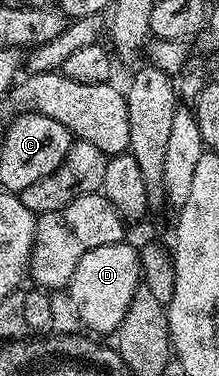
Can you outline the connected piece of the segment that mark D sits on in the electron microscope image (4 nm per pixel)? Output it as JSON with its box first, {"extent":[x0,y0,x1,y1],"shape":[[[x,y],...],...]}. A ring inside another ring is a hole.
{"extent":[68,240,143,336],"shape":[[[123,240],[84,252],[84,256],[80,256],[80,264],[76,264],[76,272],[72,272],[70,277],[68,293],[72,304],[78,306],[82,326],[95,336],[113,335],[143,281],[139,247],[128,243]]]}

